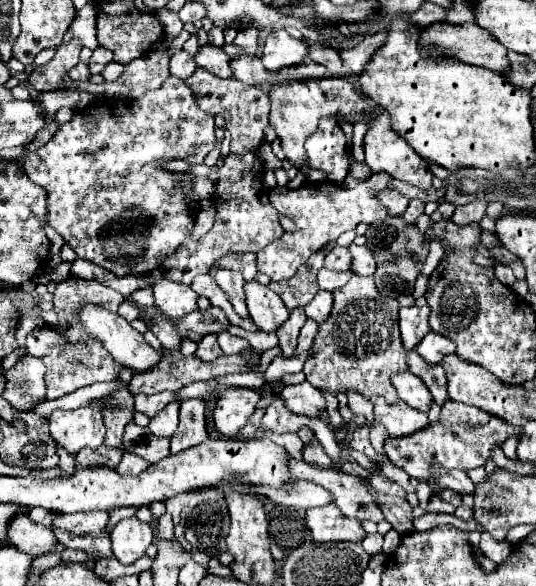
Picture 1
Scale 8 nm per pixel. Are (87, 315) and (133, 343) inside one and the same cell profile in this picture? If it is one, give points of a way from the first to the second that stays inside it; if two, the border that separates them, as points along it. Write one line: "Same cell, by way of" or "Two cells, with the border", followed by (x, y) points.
Same cell, by way of (106, 334)

